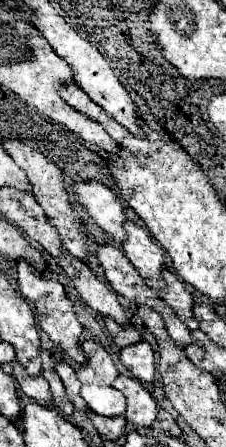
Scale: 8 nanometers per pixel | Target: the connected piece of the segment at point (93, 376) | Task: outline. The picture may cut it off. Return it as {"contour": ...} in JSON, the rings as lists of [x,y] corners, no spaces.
{"contour":[[[94,340],[84,342],[82,350],[86,354],[86,362],[76,372],[78,380],[82,382],[80,396],[86,400],[90,410],[100,416],[112,418],[112,416],[124,414],[126,400],[116,388],[112,388],[112,382],[118,376],[118,370],[110,354]]]}

